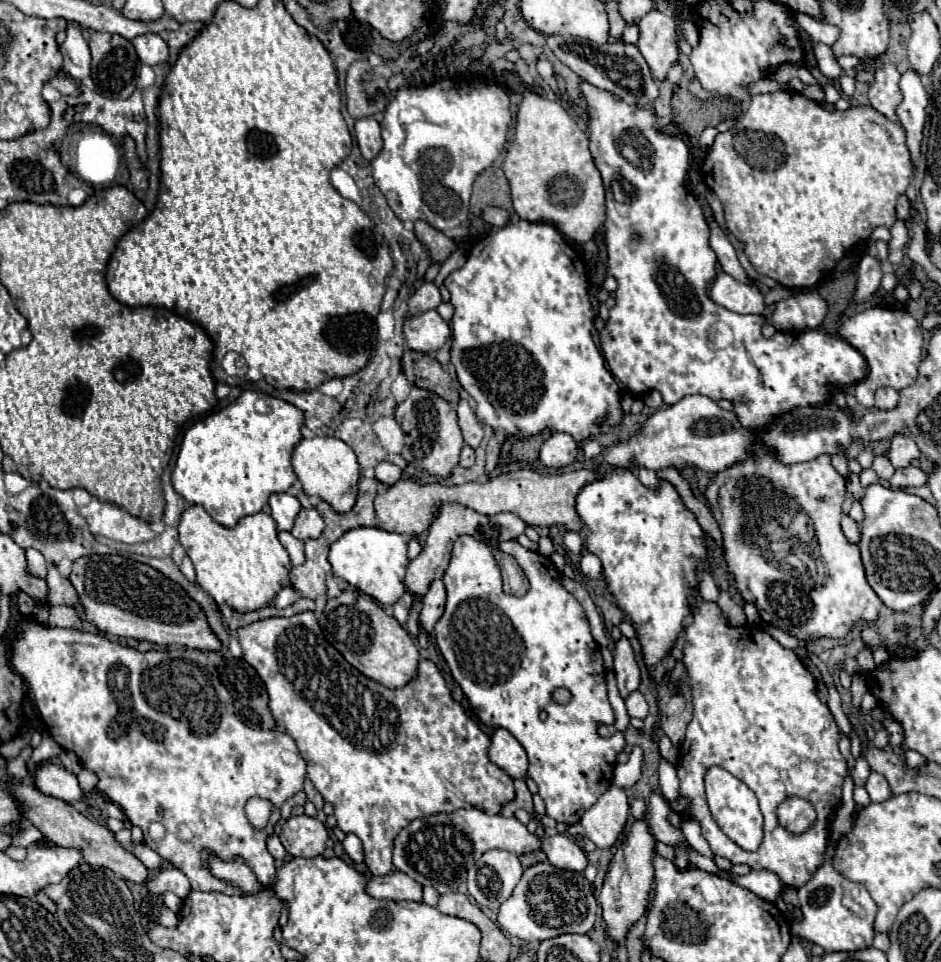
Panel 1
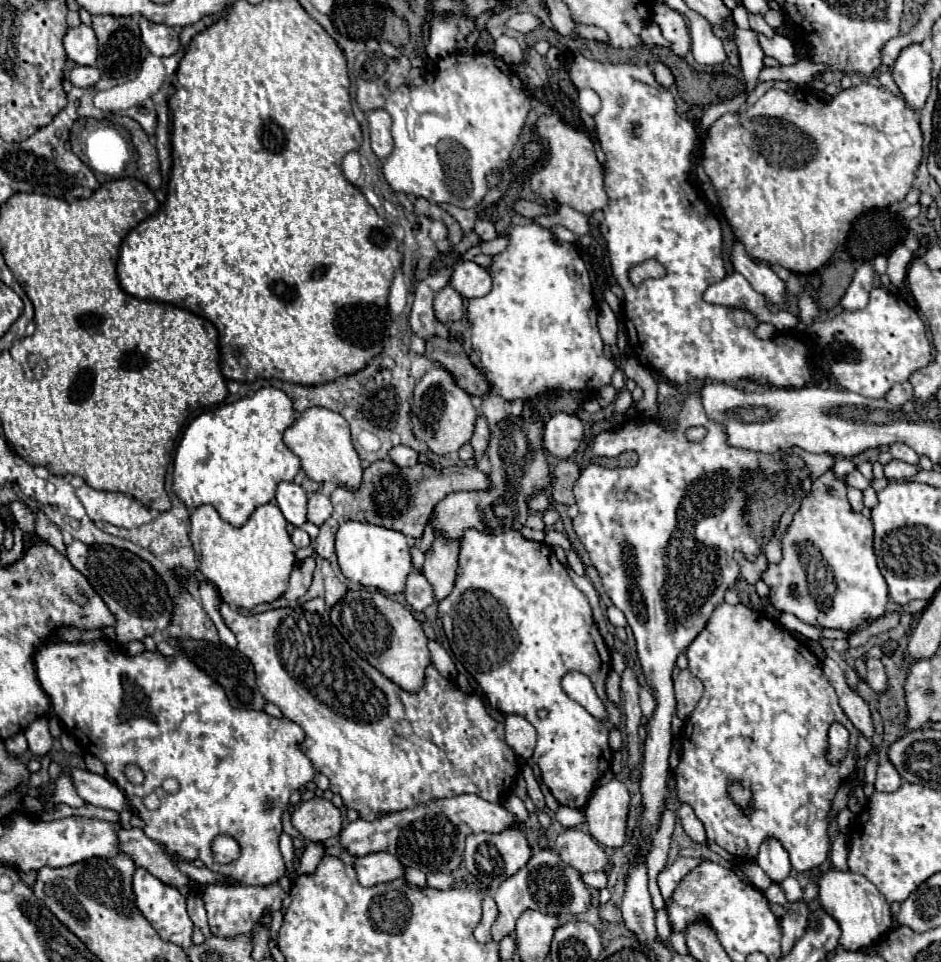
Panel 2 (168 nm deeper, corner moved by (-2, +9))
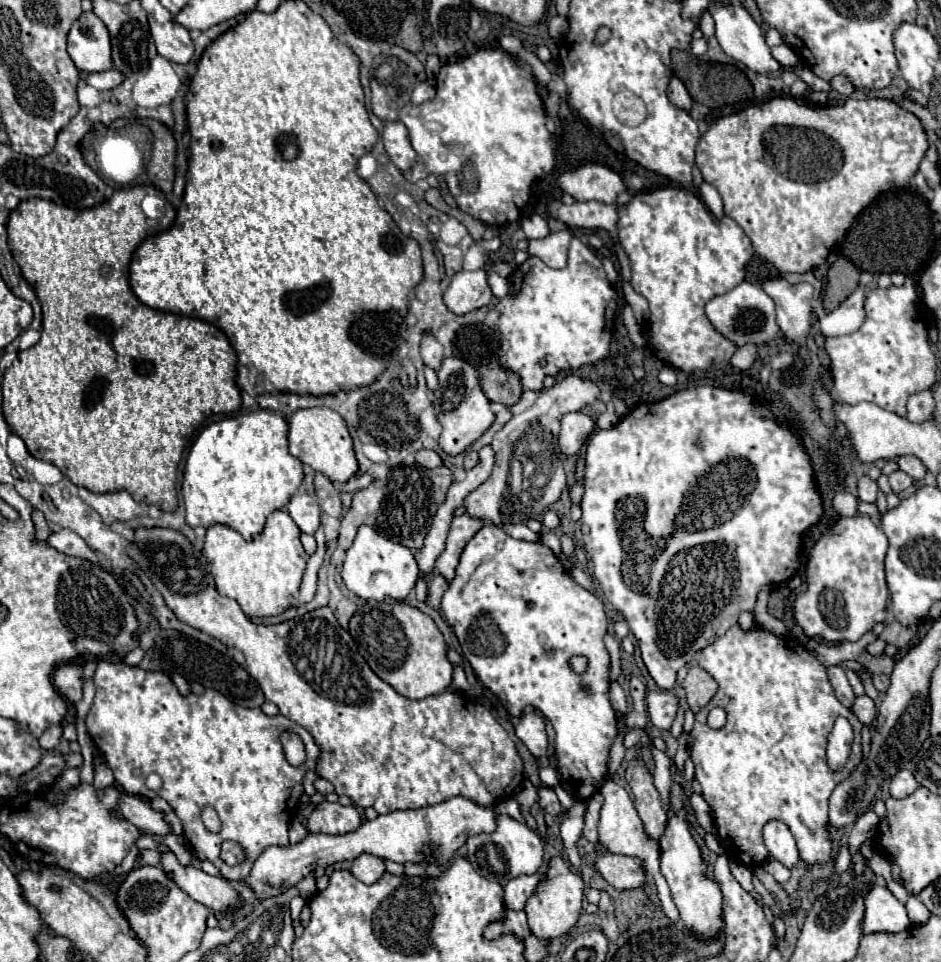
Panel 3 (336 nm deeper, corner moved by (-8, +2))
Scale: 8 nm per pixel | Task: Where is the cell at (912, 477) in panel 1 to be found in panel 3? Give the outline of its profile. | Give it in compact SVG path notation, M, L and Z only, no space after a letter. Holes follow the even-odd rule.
M892 472L890 476L888 476L888 480L890 480L890 488L892 488L892 492L894 494L900 494L900 492L904 492L906 488L910 488L912 484L914 484L914 480L908 476L908 474L904 474L904 472Z

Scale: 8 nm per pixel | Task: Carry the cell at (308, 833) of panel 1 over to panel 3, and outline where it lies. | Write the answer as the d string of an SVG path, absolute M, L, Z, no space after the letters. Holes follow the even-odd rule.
M322 802L314 808L312 816L308 818L308 830L316 834L348 834L362 824L362 814L358 806L342 806L332 802Z

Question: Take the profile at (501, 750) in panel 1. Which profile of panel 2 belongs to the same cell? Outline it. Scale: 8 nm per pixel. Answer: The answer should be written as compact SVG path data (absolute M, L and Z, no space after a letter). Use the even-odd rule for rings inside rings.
M506 715L504 739L520 759L526 761L532 757L532 751L536 747L536 731L524 717Z

